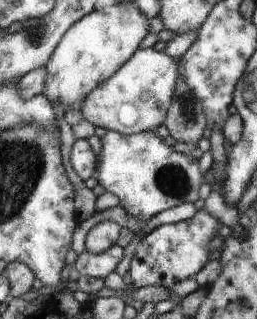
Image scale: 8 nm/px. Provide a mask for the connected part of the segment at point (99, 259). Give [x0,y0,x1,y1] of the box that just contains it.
[76,245,123,278]

